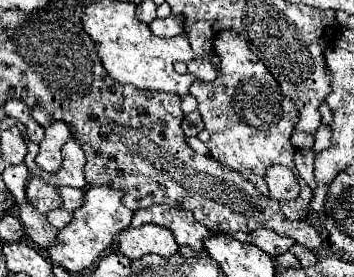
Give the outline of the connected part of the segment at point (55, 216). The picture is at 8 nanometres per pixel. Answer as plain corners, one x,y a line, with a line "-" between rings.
54,209
54,211
50,211
46,217
48,217
48,221
50,221
56,229
62,229
62,227
66,227
66,225
70,223
72,213
66,211
66,209

